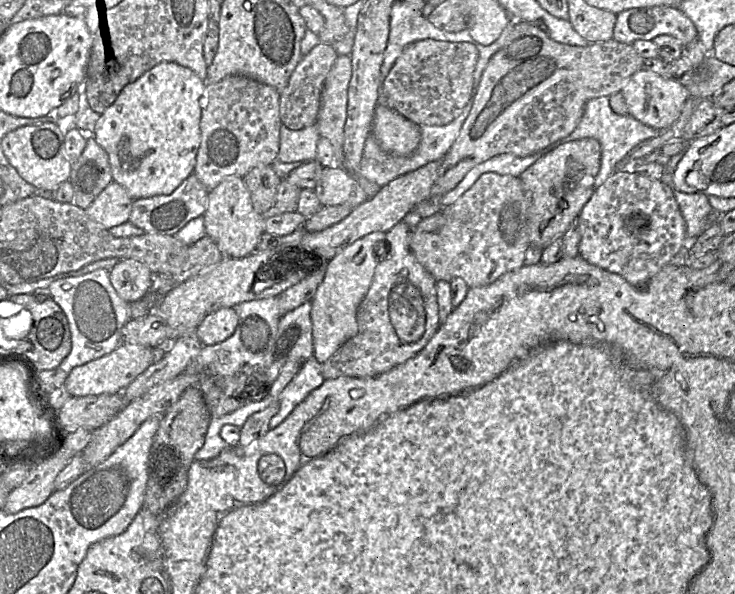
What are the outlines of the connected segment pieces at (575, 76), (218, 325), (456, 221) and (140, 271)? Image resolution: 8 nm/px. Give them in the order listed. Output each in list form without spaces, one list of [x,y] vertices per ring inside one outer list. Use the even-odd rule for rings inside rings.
[[[514,21],[514,28],[503,47],[484,69],[470,114],[450,150],[441,160],[439,175],[432,186],[431,197],[440,198],[456,187],[476,165],[502,153],[517,156],[534,154],[568,136],[579,124],[586,103],[593,98],[620,92],[627,80],[644,68],[645,59],[631,44],[611,38],[586,46],[574,46],[552,40],[540,27],[525,21]]]
[[[233,307],[220,308],[208,314],[197,326],[195,336],[205,345],[215,345],[228,339],[238,325],[238,315]]]
[[[487,172],[482,174],[477,181],[460,196],[453,204],[442,210],[445,216],[444,225],[436,232],[424,232],[412,229],[409,234],[409,245],[417,260],[434,277],[436,281],[445,280],[450,282],[453,278],[462,278],[469,288],[481,287],[493,283],[505,273],[518,269],[524,265],[524,259],[527,249],[530,247],[528,224],[527,224],[527,199],[520,177],[511,175],[501,175],[496,172]]]
[[[134,259],[120,260],[109,276],[118,295],[129,303],[141,299],[152,284],[152,271]]]

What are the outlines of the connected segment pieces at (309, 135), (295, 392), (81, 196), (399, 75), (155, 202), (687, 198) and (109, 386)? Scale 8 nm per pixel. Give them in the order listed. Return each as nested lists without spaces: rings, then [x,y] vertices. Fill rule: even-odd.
[[[317,122],[300,130],[280,127],[278,160],[285,163],[316,160],[320,134]]]
[[[315,357],[307,360],[299,369],[295,377],[287,384],[279,396],[279,410],[270,419],[269,429],[281,424],[293,409],[302,402],[310,392],[324,382],[322,364]]]
[[[93,136],[87,138],[85,149],[72,164],[68,181],[74,191],[71,204],[84,210],[112,181],[108,154]]]
[[[413,42],[382,82],[381,101],[417,125],[446,125],[461,114],[470,99],[477,59],[476,47],[468,42]]]
[[[192,173],[170,194],[133,200],[129,222],[143,229],[145,233],[175,235],[192,219],[204,214],[209,192]]]
[[[674,191],[674,196],[685,220],[689,241],[694,241],[709,225],[718,222],[714,219],[714,209],[707,195]]]
[[[121,343],[116,349],[98,359],[74,367],[64,382],[71,397],[104,393],[121,393],[137,376],[154,363],[154,347]]]

